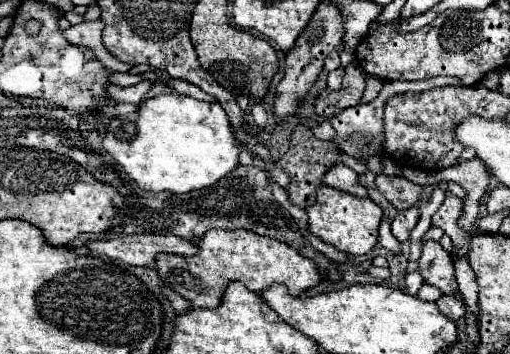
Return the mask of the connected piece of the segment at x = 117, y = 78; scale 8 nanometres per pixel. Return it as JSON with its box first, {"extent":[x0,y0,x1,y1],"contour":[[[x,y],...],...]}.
{"extent":[108,72,142,86],"contour":[[[112,72],[108,78],[112,84],[118,84],[118,86],[132,86],[132,84],[138,84],[142,80],[140,74],[130,76],[130,74],[120,74],[120,72]]]}

